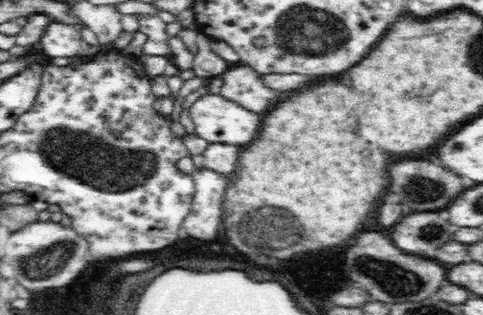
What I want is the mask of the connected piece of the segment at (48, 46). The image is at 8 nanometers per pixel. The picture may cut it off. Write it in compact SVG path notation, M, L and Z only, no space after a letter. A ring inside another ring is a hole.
M60 22L50 23L42 44L38 48L42 48L42 57L46 59L52 58L74 58L79 56L81 44L81 32L75 30L73 25L63 24Z

